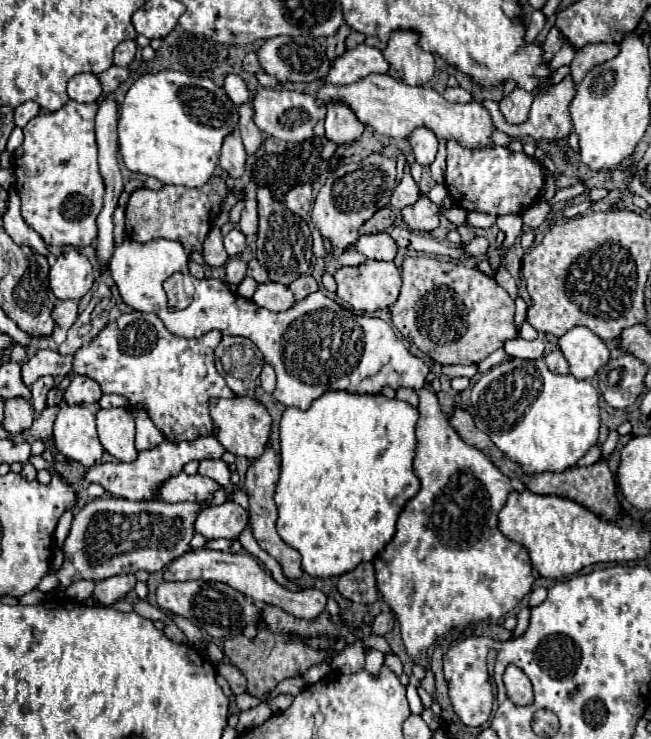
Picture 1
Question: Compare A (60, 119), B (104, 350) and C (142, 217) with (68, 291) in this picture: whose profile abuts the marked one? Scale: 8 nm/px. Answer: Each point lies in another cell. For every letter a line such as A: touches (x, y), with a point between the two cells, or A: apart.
A: touches (72, 248)
B: apart
C: apart

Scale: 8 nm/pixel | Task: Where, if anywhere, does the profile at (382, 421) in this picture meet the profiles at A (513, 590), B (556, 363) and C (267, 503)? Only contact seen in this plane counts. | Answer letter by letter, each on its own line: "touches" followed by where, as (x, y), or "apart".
A: touches (398, 517)
B: apart
C: touches (277, 517)

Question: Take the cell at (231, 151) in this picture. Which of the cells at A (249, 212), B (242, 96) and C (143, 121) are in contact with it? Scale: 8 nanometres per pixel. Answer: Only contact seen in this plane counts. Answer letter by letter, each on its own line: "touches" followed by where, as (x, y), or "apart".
A: apart
B: apart
C: touches (222, 145)

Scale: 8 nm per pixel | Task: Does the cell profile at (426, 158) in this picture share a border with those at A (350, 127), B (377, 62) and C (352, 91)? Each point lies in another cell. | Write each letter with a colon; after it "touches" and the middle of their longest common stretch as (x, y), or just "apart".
A: apart
B: apart
C: touches (426, 127)

